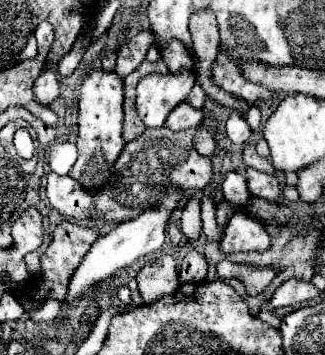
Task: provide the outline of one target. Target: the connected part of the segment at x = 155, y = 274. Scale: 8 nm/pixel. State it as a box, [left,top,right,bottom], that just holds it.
[137,254,181,304]

